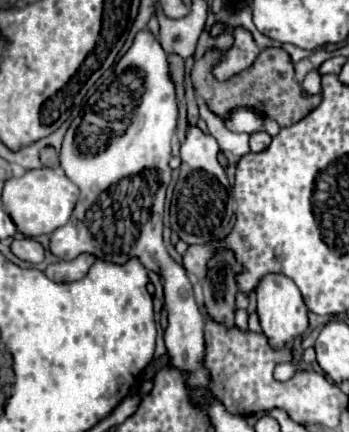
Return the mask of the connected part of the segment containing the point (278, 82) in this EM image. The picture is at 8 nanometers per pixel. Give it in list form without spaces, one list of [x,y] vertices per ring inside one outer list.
[[[262,49],[260,57],[256,59],[256,63],[238,73],[236,77],[218,83],[210,69],[212,65],[218,61],[218,51],[208,51],[202,59],[198,59],[192,67],[192,83],[196,89],[196,97],[200,97],[208,109],[218,115],[222,121],[238,107],[248,107],[254,109],[256,113],[260,113],[266,119],[274,119],[278,121],[280,127],[290,127],[294,123],[298,123],[300,119],[304,119],[310,111],[314,111],[320,101],[320,97],[302,97],[302,89],[300,85],[294,81],[294,65],[290,61],[290,55],[282,49]]]

